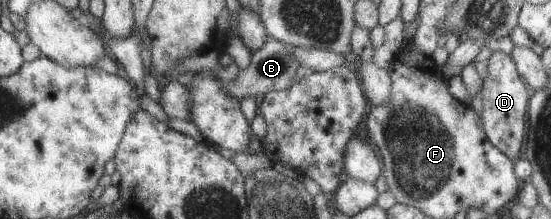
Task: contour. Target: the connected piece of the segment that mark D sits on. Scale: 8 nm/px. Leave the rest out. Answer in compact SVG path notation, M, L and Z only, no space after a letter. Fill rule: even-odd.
M491 51L486 63L486 73L480 89L482 110L479 114L485 137L503 155L507 155L512 162L516 162L522 157L521 153L526 141L526 111L529 101L527 85L517 73L511 56L503 52Z

